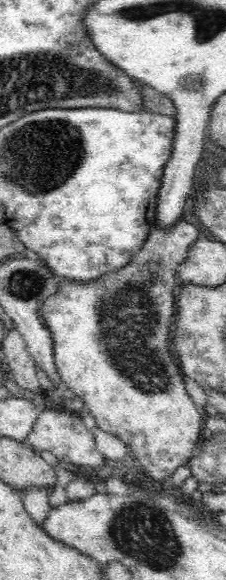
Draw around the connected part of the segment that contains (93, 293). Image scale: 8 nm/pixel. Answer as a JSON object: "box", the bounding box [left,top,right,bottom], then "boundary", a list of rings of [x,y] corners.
{"box":[38,219,201,481],"boundary":[[[183,219],[176,222],[172,228],[161,230],[159,226],[153,226],[149,232],[146,242],[142,244],[140,252],[124,268],[120,270],[112,270],[106,274],[90,280],[90,282],[81,282],[81,280],[65,279],[59,284],[59,290],[53,296],[50,296],[46,301],[42,302],[38,307],[38,314],[41,316],[42,322],[52,332],[54,338],[54,357],[55,366],[57,367],[59,376],[64,382],[64,386],[70,388],[74,394],[83,400],[85,408],[91,413],[98,425],[98,428],[112,433],[118,439],[124,441],[129,450],[133,453],[138,462],[143,464],[145,474],[153,478],[155,481],[162,481],[166,476],[170,476],[176,472],[176,468],[182,464],[187,464],[194,454],[194,449],[198,446],[198,441],[201,439],[200,430],[200,412],[194,405],[194,401],[186,393],[184,389],[184,380],[182,374],[178,370],[178,364],[172,358],[170,346],[168,346],[168,338],[170,338],[170,320],[174,314],[174,286],[177,283],[176,270],[178,266],[186,260],[190,246],[200,238],[200,230]]]}

